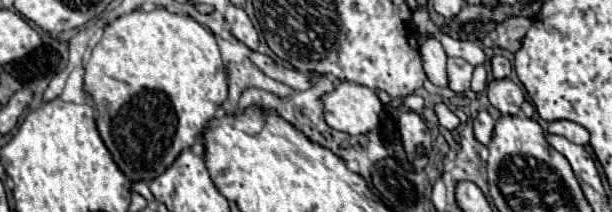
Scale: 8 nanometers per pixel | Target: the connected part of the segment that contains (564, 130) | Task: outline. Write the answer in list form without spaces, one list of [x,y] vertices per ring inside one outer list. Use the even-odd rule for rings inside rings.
[[[551,121],[547,131],[553,135],[561,135],[561,137],[565,137],[571,143],[581,145],[581,147],[585,147],[589,143],[589,131],[573,121]]]

